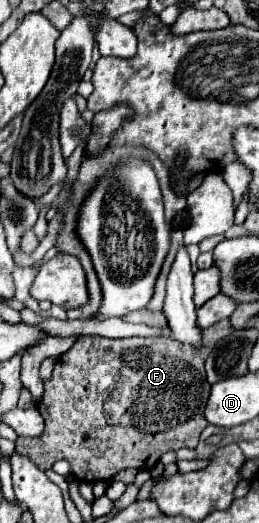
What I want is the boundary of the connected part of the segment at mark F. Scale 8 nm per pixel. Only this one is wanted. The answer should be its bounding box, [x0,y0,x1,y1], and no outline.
[16,319,230,483]

